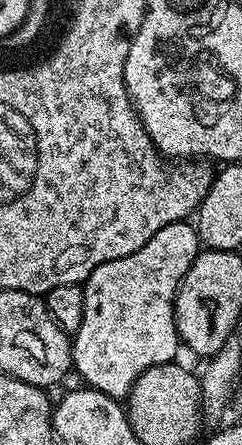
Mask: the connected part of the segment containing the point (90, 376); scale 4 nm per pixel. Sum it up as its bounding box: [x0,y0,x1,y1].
[71,221,201,399]

